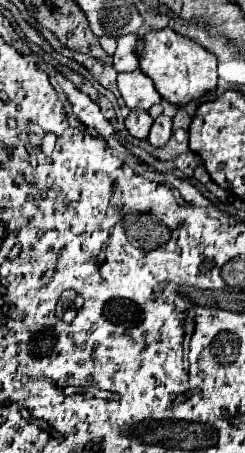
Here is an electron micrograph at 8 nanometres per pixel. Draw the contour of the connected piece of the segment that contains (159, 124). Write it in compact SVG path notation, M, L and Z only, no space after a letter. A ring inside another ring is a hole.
M162 114L162 116L158 116L154 120L154 126L152 126L150 136L148 136L148 142L154 148L162 148L162 146L168 144L170 136L172 136L172 118L168 118L166 114Z

